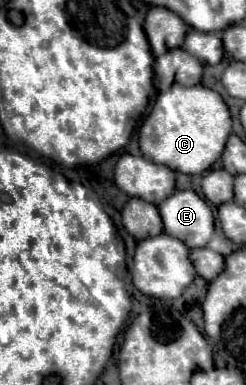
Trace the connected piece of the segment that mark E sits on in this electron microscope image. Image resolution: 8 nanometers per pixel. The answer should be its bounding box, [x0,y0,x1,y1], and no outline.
[159,189,213,249]

